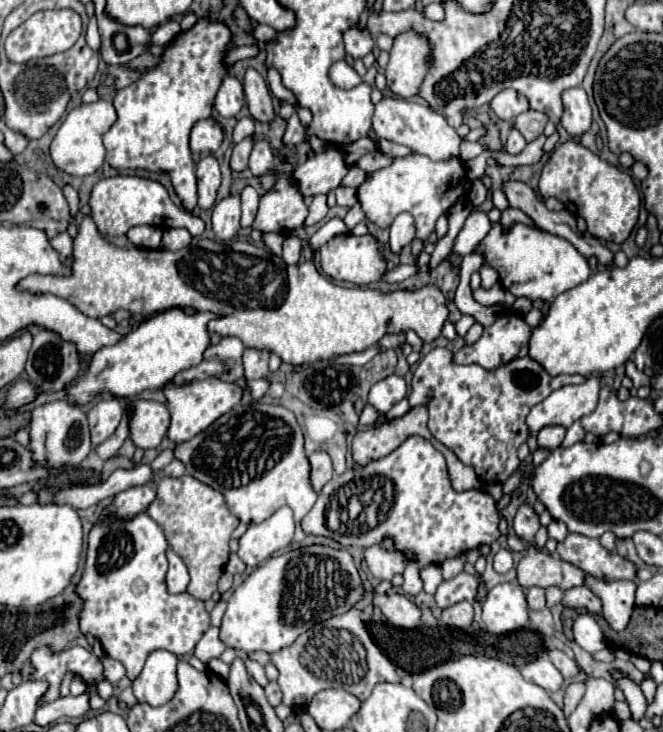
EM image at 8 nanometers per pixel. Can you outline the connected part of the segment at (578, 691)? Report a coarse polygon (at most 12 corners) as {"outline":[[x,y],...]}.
{"outline":[[583,682],[565,690],[565,714],[569,716],[585,694]]}

